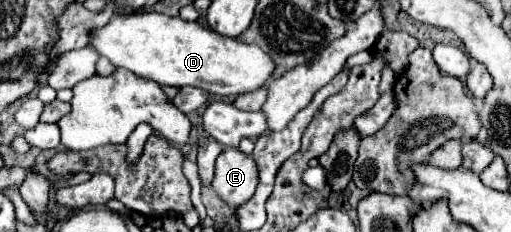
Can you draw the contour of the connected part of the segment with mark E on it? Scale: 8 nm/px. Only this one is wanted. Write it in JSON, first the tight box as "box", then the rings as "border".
{"box":[213,148,257,208],"border":[[[225,148],[215,166],[213,190],[231,208],[241,208],[257,188],[257,166],[253,156],[245,156],[235,148]]]}

